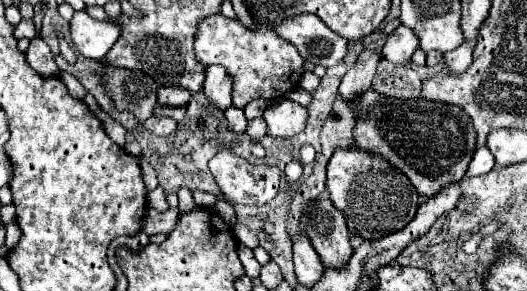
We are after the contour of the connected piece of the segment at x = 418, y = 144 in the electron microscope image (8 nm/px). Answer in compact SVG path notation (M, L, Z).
M373 88L361 92L361 96L355 96L349 102L349 106L357 116L355 132L353 132L355 144L363 150L381 154L387 162L399 168L413 182L419 194L431 198L447 184L455 184L465 176L467 166L477 148L475 148L475 128L471 128L471 120L463 112L463 108L451 104L437 104L435 100L423 100L423 98L395 100L391 96L379 96L379 92L375 92Z

